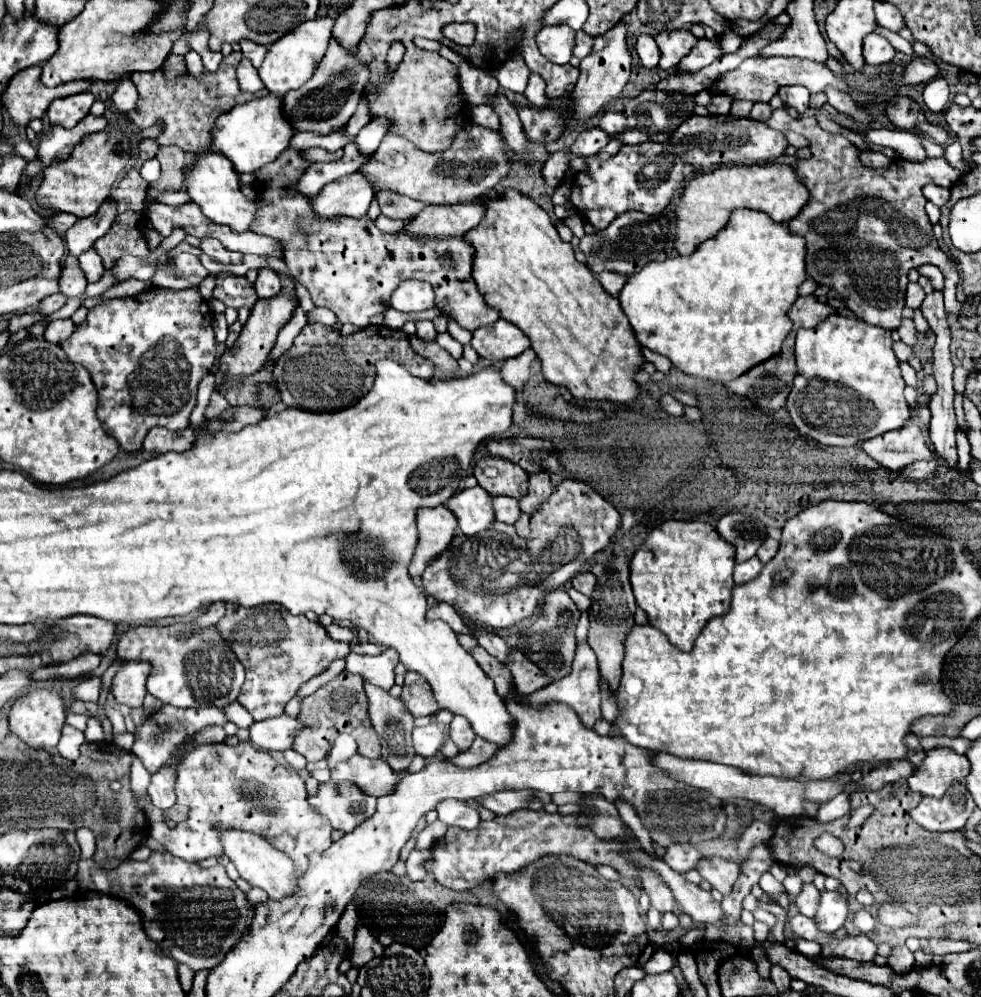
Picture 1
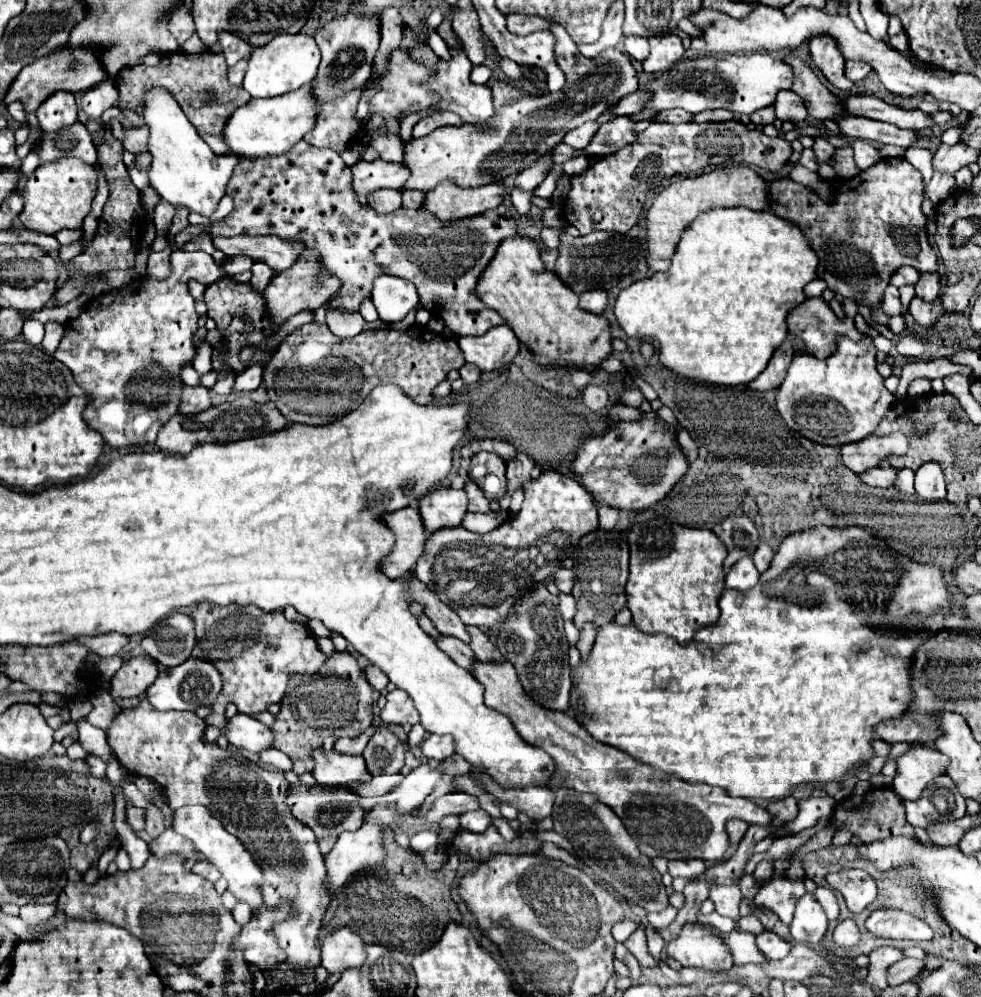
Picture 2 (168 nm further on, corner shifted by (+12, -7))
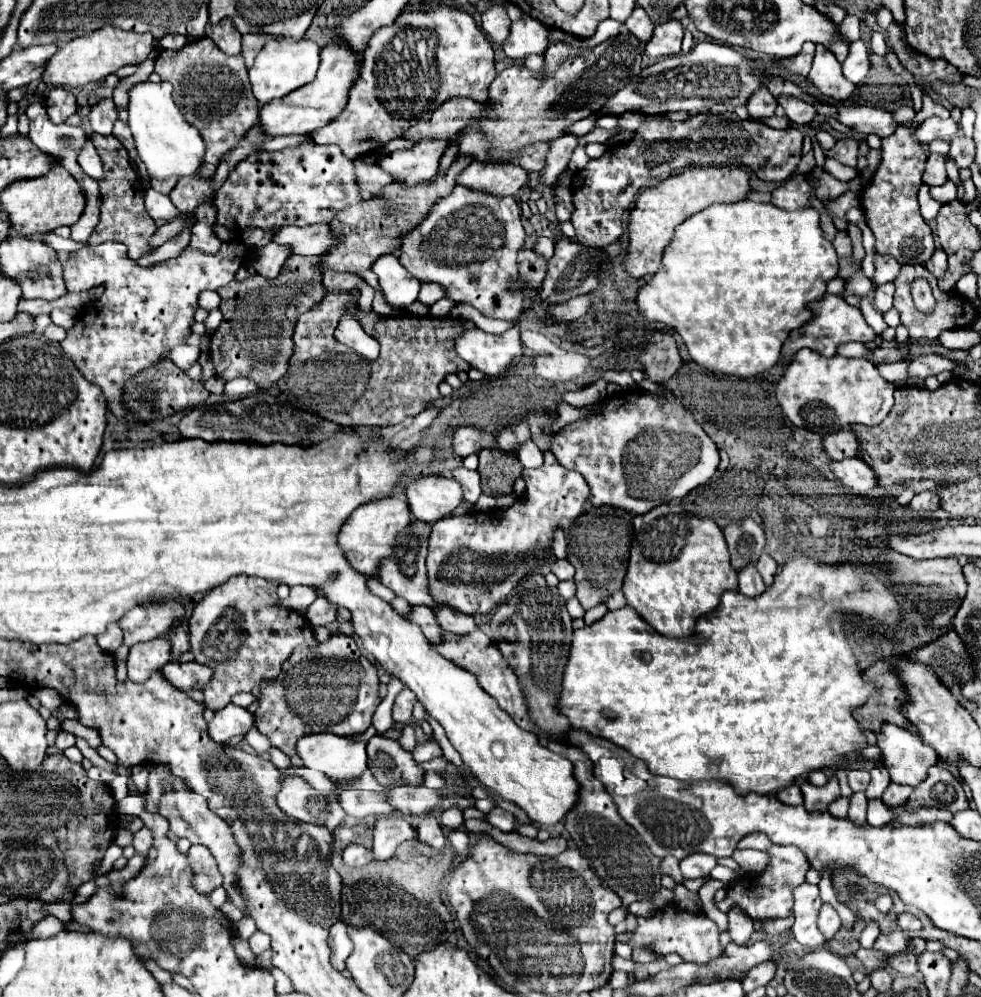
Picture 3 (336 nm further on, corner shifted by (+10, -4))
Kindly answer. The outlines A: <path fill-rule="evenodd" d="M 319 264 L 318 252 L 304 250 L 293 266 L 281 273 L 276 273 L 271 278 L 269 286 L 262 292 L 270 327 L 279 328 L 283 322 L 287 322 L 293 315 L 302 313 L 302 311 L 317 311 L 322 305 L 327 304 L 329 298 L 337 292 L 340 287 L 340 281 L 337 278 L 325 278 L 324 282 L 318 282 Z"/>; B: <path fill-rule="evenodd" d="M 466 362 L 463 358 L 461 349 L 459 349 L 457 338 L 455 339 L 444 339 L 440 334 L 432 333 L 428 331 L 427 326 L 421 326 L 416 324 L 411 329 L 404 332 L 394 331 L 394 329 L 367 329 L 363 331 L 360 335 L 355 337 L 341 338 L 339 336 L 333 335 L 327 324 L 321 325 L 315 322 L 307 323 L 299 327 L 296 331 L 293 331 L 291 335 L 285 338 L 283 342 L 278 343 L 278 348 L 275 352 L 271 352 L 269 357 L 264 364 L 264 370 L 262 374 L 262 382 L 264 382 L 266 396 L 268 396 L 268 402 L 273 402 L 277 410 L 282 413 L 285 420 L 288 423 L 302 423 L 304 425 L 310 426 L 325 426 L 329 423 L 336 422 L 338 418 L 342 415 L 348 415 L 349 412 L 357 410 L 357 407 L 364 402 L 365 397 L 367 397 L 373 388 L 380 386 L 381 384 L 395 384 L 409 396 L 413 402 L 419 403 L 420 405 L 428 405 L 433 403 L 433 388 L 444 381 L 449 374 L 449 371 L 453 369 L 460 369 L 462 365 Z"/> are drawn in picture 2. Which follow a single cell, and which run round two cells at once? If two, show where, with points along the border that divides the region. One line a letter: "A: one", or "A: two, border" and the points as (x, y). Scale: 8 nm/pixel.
A: one
B: one

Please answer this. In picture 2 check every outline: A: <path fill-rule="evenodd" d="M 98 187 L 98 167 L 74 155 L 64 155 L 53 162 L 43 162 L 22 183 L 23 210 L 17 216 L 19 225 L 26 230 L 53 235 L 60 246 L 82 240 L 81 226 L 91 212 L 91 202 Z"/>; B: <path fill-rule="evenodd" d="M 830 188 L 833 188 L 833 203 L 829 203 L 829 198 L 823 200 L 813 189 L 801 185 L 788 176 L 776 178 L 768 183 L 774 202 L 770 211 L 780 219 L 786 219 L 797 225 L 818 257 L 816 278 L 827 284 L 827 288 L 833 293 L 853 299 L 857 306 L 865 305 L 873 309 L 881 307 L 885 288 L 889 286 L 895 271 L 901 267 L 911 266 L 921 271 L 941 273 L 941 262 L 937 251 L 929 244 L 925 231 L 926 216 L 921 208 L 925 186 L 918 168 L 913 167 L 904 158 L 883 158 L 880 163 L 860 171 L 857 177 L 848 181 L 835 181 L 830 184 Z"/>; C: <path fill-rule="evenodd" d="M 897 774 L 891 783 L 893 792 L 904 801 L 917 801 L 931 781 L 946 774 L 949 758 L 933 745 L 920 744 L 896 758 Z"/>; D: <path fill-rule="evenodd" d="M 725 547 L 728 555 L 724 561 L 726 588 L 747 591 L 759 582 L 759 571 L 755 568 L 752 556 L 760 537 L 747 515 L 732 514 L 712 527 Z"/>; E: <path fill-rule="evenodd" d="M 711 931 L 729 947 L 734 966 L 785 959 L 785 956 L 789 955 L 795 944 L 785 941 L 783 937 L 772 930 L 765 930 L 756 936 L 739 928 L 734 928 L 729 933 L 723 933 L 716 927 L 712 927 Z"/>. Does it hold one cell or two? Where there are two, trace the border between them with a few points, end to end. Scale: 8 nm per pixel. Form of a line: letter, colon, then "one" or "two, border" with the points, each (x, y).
A: two, border (80, 230), (78, 228), (61, 228), (54, 235)
B: one
C: one
D: two, border (751, 556), (747, 555), (740, 558), (727, 572)
E: two, border (756, 936), (755, 943), (757, 948), (770, 959)

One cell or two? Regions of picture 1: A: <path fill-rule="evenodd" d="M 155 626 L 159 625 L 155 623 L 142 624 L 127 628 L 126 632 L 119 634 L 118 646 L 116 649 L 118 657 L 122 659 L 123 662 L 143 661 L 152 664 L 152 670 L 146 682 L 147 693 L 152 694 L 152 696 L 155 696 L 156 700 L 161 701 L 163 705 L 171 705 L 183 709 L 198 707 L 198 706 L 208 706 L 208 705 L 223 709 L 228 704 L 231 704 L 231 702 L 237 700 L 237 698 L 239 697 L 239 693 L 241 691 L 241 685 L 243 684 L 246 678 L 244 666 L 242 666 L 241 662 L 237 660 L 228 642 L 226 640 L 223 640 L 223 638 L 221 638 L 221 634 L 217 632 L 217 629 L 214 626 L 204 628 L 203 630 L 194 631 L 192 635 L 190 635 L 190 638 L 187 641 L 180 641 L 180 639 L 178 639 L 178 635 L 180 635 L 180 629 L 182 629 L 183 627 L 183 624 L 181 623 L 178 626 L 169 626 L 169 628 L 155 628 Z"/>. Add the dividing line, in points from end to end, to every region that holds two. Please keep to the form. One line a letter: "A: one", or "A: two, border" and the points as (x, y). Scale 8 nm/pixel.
A: one

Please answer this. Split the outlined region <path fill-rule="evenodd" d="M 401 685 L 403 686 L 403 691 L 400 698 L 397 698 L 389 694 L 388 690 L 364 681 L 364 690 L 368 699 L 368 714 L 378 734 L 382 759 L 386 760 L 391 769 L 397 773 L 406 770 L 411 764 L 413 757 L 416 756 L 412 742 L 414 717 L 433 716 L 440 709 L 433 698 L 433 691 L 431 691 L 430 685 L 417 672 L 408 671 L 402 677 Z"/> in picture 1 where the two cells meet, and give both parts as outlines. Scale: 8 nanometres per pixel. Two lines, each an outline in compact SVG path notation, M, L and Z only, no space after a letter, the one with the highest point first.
M408 671L402 677L401 685L403 691L400 700L405 703L406 711L409 711L410 715L413 717L433 716L438 712L440 707L433 698L433 691L423 676L418 675L417 672Z
M364 681L364 690L368 699L368 714L370 721L378 734L378 741L382 759L386 760L394 772L406 770L411 764L413 757L416 756L412 742L412 730L414 730L414 717L406 711L405 703L398 697L394 697L388 690L380 686L374 686L368 681Z

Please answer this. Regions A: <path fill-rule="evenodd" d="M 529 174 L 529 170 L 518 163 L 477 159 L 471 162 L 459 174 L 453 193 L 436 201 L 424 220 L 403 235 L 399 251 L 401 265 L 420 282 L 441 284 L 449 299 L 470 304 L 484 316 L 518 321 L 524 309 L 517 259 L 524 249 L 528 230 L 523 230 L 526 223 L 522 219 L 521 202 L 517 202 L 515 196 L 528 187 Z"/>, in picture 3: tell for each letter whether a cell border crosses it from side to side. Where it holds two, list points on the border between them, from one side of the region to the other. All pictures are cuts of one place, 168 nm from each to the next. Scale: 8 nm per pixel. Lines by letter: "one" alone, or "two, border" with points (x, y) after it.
A: two, border (458, 185), (466, 185), (472, 189), (494, 195), (512, 195), (514, 197)

